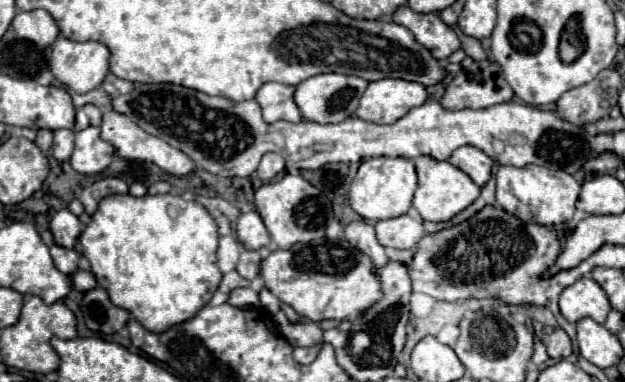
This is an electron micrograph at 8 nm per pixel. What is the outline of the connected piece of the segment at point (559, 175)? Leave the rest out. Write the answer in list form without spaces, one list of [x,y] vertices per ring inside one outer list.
[[[500,166],[496,172],[496,202],[524,222],[544,226],[566,226],[574,216],[574,204],[580,194],[580,184],[564,170],[548,170],[544,166]]]

